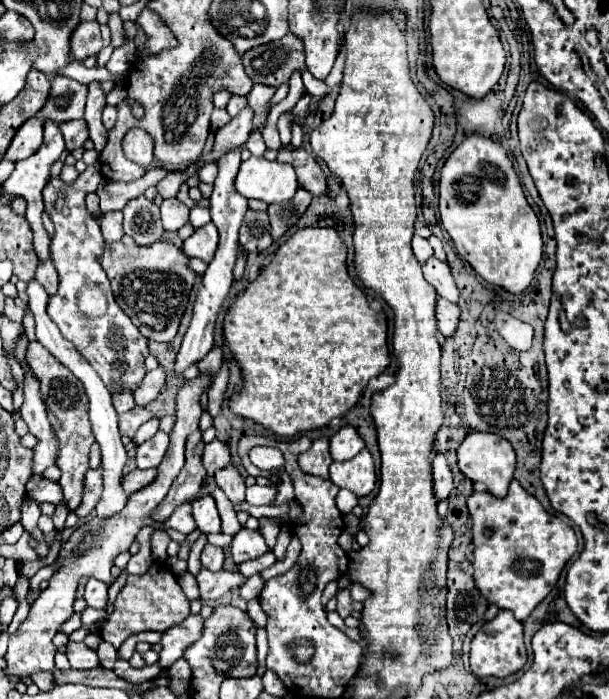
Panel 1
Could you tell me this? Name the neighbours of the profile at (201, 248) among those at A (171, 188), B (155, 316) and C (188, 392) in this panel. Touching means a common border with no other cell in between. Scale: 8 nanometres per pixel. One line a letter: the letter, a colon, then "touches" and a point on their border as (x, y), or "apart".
A: apart
B: touches (186, 253)
C: apart

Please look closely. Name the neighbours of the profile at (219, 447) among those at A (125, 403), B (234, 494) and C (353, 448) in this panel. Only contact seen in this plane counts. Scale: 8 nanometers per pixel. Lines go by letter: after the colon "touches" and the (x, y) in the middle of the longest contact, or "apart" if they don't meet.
A: apart
B: touches (222, 468)
C: apart

